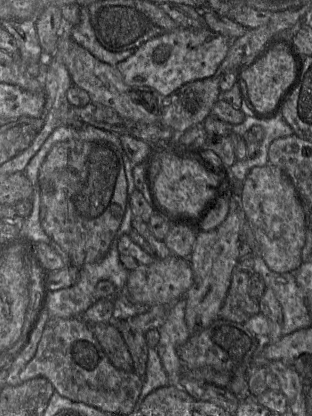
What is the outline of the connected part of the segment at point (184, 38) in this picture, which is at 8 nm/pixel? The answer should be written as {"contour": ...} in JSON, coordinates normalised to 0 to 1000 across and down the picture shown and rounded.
{"contour":[[[574,65],[474,96],[372,161],[407,204],[478,209],[538,233],[606,197],[683,183],[721,142],[740,99],[667,67],[622,72]]]}

